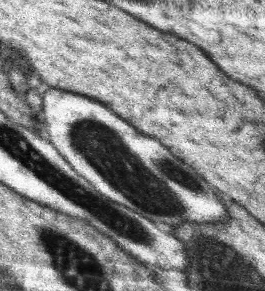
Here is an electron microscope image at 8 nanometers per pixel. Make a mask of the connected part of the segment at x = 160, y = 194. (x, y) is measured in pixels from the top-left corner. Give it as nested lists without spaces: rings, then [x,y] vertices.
[[[55,88],[45,92],[41,100],[41,121],[47,140],[91,186],[95,186],[97,192],[109,200],[123,204],[165,229],[177,227],[183,220],[215,222],[227,218],[225,206],[202,176],[197,176],[193,168],[177,160],[155,138],[139,134],[127,120],[121,120],[105,104]]]

